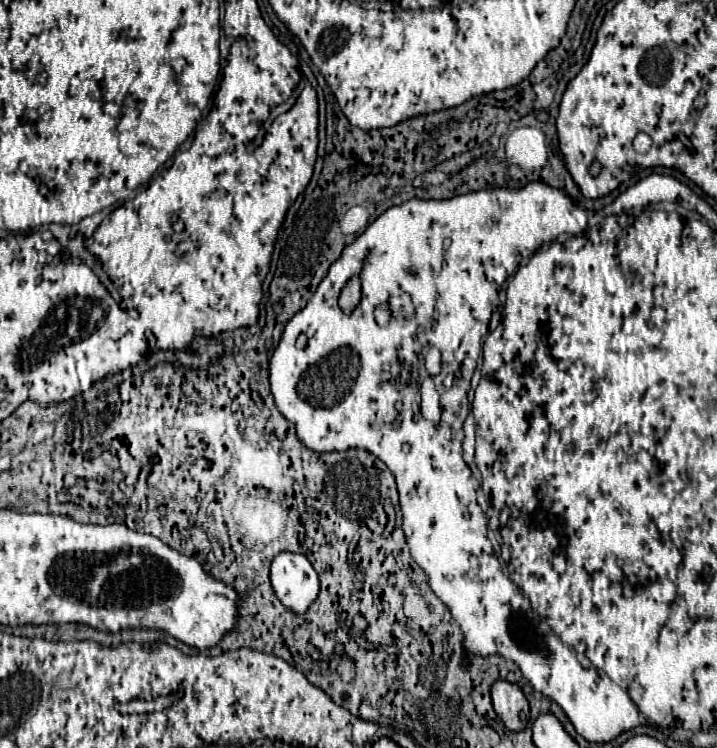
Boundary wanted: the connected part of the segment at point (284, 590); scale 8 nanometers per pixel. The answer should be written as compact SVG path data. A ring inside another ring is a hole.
M281 552L271 564L271 584L277 598L301 614L319 594L319 578L303 554Z

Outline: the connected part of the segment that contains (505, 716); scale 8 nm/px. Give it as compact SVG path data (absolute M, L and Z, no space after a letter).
M497 680L491 688L491 696L495 712L501 718L501 722L509 730L521 732L529 720L529 702L521 692L521 688L517 684Z

